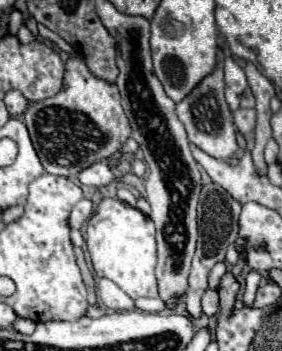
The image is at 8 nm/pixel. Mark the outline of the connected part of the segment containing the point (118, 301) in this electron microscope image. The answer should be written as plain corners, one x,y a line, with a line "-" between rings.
100,279
98,281
98,297
104,303
104,307
108,307
108,309
114,309
114,311
134,309
134,301
110,279

